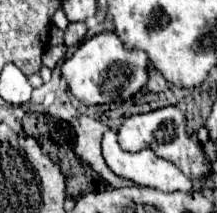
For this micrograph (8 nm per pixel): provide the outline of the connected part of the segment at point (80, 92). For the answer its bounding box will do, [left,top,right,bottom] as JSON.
[62,31,148,105]

